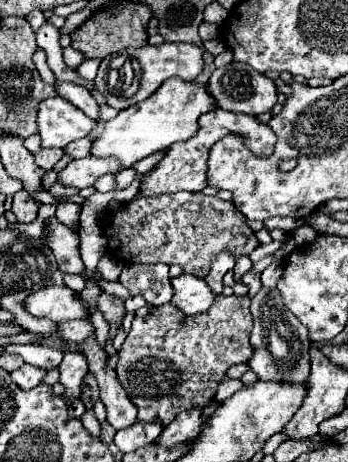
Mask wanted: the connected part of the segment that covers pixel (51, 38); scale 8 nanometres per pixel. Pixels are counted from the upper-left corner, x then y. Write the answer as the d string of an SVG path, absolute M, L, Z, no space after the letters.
M44 24L44 26L36 32L38 46L44 48L46 54L48 54L48 66L50 66L50 70L56 74L58 80L76 82L76 84L82 84L82 86L86 86L86 88L92 90L92 88L94 88L94 82L86 82L86 80L78 78L76 72L74 72L74 68L68 68L68 66L64 64L64 60L62 60L62 46L60 46L58 38L60 38L60 32L58 32L54 26L50 26L50 24Z

